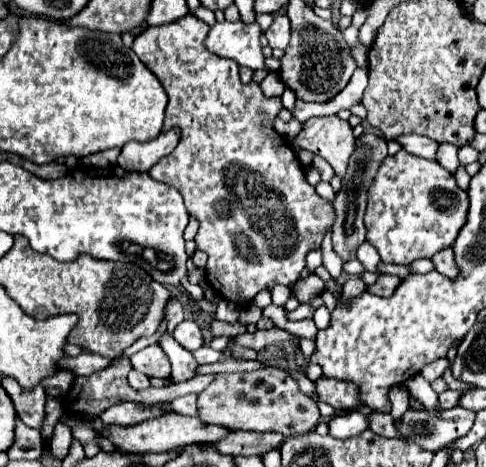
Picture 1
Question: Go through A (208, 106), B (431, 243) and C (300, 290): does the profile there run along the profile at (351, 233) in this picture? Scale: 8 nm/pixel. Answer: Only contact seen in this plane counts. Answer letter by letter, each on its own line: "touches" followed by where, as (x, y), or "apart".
A: touches (334, 216)
B: touches (366, 198)
C: apart

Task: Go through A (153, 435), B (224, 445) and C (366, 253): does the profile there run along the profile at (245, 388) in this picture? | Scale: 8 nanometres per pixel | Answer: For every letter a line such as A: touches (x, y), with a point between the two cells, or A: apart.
A: touches (212, 424)
B: touches (259, 432)
C: apart

